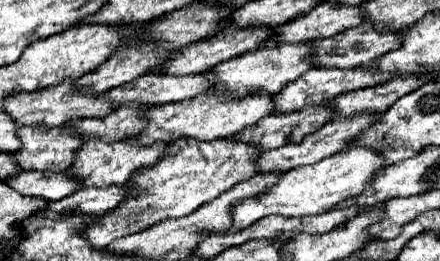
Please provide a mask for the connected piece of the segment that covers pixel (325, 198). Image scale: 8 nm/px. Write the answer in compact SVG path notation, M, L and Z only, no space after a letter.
M350 147L344 153L326 157L314 165L290 169L280 177L280 181L272 187L268 187L264 193L256 197L248 197L244 201L236 201L232 205L232 227L226 233L236 233L240 229L250 227L262 217L268 215L284 215L284 217L308 217L308 215L320 215L328 209L332 209L336 203L354 197L368 185L368 177L372 173L380 171L384 165L380 161L380 155L372 153L372 149L364 147Z

